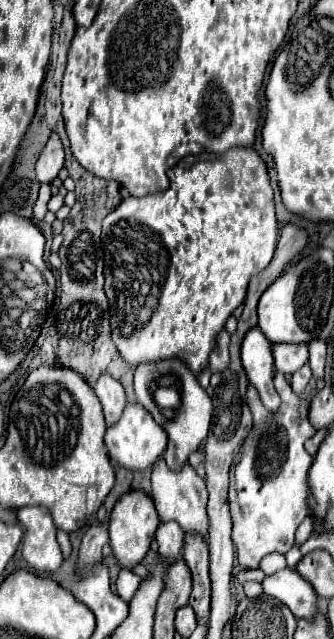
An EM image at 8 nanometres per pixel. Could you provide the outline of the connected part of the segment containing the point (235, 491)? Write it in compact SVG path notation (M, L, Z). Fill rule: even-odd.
M274 376L274 388L282 400L276 412L262 408L254 388L248 388L246 400L254 414L252 436L246 438L240 450L240 462L234 470L232 488L228 490L230 516L232 516L232 542L236 548L236 558L244 568L258 568L260 560L272 552L286 554L294 546L294 534L308 514L310 486L308 470L312 466L312 456L306 454L304 442L314 436L314 426L308 418L302 418L302 400L312 398L316 390L316 380L302 394L294 394L284 376Z

